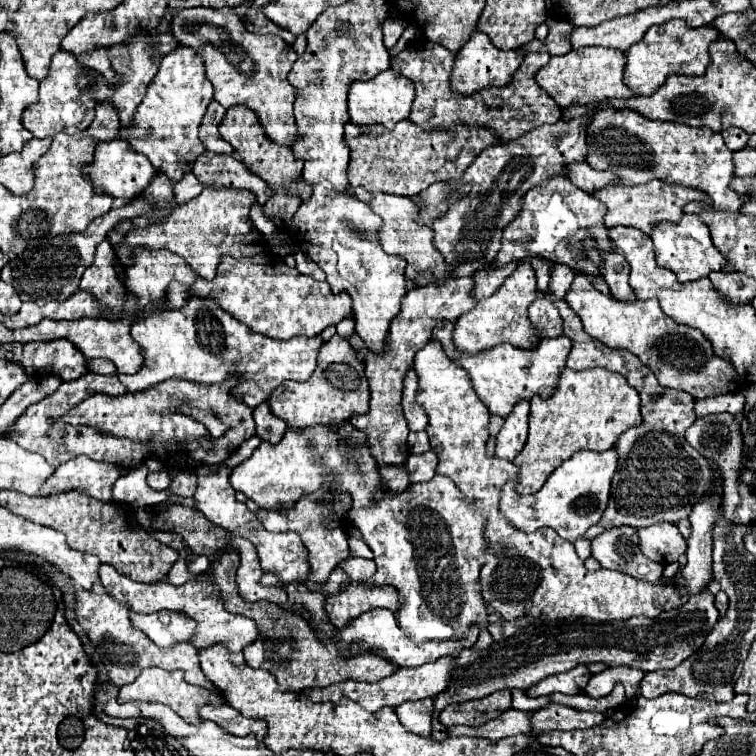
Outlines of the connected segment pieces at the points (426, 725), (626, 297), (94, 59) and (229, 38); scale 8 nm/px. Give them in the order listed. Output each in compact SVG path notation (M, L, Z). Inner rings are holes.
M431 697L419 701L405 701L403 705L395 707L395 713L405 729L425 739L431 737L431 719L435 713L435 703Z
M617 249L603 255L603 263L601 263L599 271L601 271L605 283L609 285L611 295L617 301L623 301L623 303L635 301L635 293L629 285L629 267L625 263L625 257Z
M101 47L101 49L95 49L93 53L87 53L87 55L81 55L77 57L85 67L91 67L95 69L97 73L101 73L107 83L111 85L119 85L121 83L121 77L117 75L117 71L113 69L111 65L111 59L109 59L109 49L107 47Z
M201 7L197 13L187 9L169 17L173 35L181 45L197 51L205 61L205 75L213 83L213 97L225 109L245 105L255 111L267 137L277 145L291 145L297 127L293 119L295 93L287 81L291 65L297 61L297 53L277 35L255 35L243 27L243 21L229 9L207 9ZM191 25L191 29L187 29Z

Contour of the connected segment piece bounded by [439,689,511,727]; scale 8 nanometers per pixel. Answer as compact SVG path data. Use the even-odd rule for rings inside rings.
M495 691L483 699L473 699L465 703L447 705L439 713L439 721L443 725L469 725L477 727L491 719L497 719L501 713L511 709L511 691Z

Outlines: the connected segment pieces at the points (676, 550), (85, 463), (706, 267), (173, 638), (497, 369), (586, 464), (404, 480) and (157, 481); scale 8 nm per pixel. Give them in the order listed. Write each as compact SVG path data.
M657 523L645 529L639 529L641 551L657 563L679 561L685 553L685 539L673 523Z
M79 455L63 463L49 479L49 485L45 485L45 493L39 495L55 495L69 489L89 489L91 497L109 503L113 501L113 485L119 477L121 469L117 465Z
M683 215L679 223L659 223L653 227L651 241L655 247L655 257L661 267L671 269L679 281L695 281L707 277L711 271L721 271L725 257L713 247L709 227L701 221L699 215Z
M157 611L157 613L129 613L131 625L143 631L155 645L169 649L177 643L191 643L195 633L195 621L181 611Z
M445 321L441 327L433 329L433 341L439 341L445 349L445 353L459 365L463 367L473 383L473 389L477 391L479 399L487 405L491 413L497 413L501 417L507 417L517 403L517 399L531 399L533 395L549 397L557 385L559 371L565 367L567 355L571 351L571 341L569 337L561 335L557 339L543 339L541 345L535 349L517 349L509 343L495 345L491 349L479 351L475 355L471 353L461 353L455 343L453 343L453 329L455 325L451 321Z
M613 449L603 453L581 451L563 461L535 495L519 495L515 491L517 477L509 479L501 489L501 513L513 527L525 533L533 533L541 527L551 527L563 539L573 543L575 539L583 537L589 527L599 523L609 501L609 489L615 467L617 467L617 453Z
M385 465L381 467L381 475L385 477L385 485L389 485L389 489L397 489L397 493L409 487L409 471L405 465Z
M157 471L157 473L149 473L147 475L147 483L153 487L153 489L167 489L169 487L169 473L167 471Z

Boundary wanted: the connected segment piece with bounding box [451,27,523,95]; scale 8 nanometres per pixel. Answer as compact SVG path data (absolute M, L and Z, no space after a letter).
M475 27L469 41L457 53L457 59L453 65L453 75L451 75L451 87L453 87L453 91L457 91L461 95L471 95L483 87L489 87L489 85L497 85L497 87L507 85L511 81L513 73L517 71L517 67L521 65L521 61L523 61L521 51L497 49L491 43L491 39Z

